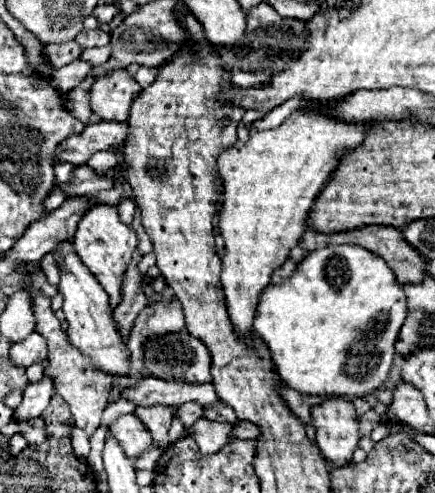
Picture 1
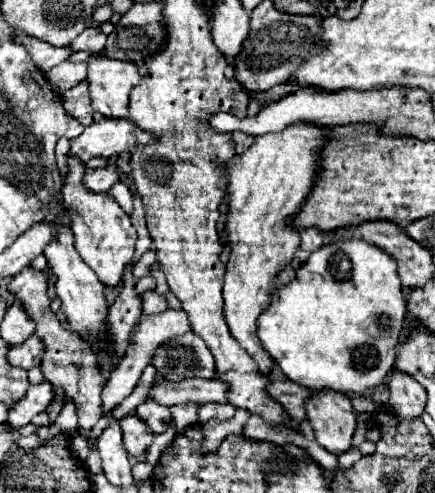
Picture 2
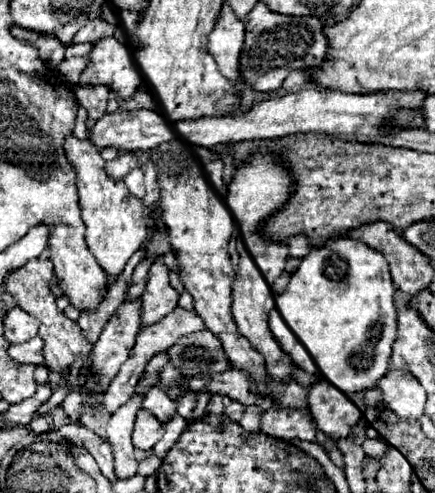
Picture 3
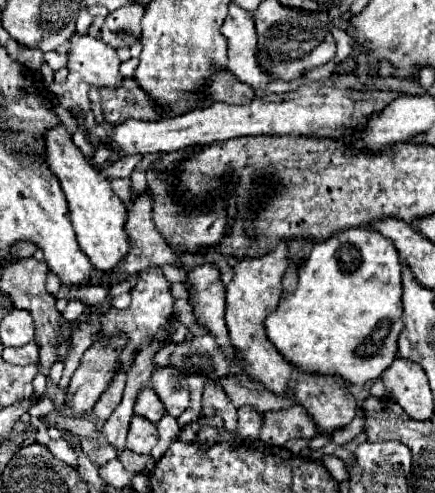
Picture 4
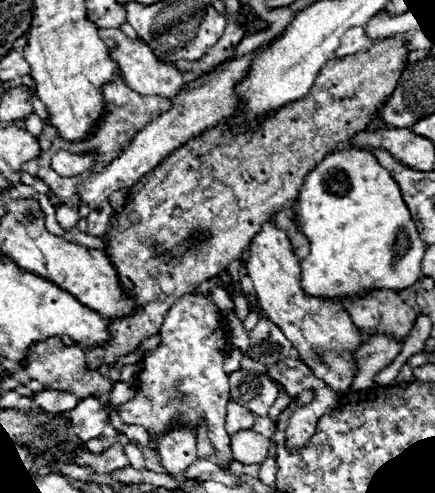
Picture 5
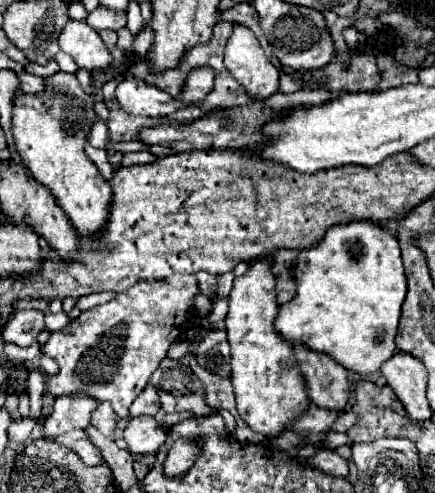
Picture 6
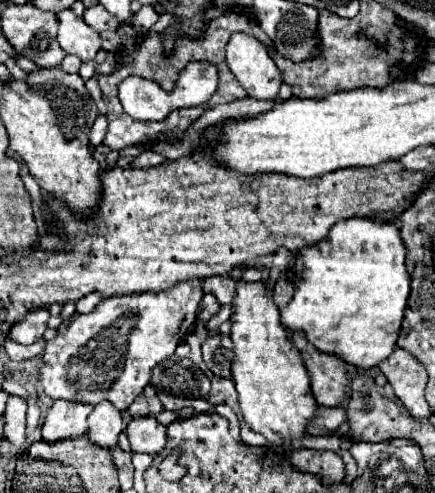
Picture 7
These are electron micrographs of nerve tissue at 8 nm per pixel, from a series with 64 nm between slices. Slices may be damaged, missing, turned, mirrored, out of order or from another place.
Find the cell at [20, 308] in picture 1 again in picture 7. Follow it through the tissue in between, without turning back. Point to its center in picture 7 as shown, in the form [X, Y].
[29, 331]

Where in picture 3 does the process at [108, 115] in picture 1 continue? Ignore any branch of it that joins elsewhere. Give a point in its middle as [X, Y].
[114, 65]

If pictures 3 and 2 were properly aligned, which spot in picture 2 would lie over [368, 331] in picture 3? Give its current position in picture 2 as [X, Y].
[376, 326]

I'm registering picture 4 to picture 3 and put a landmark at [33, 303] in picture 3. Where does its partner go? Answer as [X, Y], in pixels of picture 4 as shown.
[29, 306]

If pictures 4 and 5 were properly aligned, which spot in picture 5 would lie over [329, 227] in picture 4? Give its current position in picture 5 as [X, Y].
[303, 173]

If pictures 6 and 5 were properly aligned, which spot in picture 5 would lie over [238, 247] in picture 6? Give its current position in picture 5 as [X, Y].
[235, 236]

